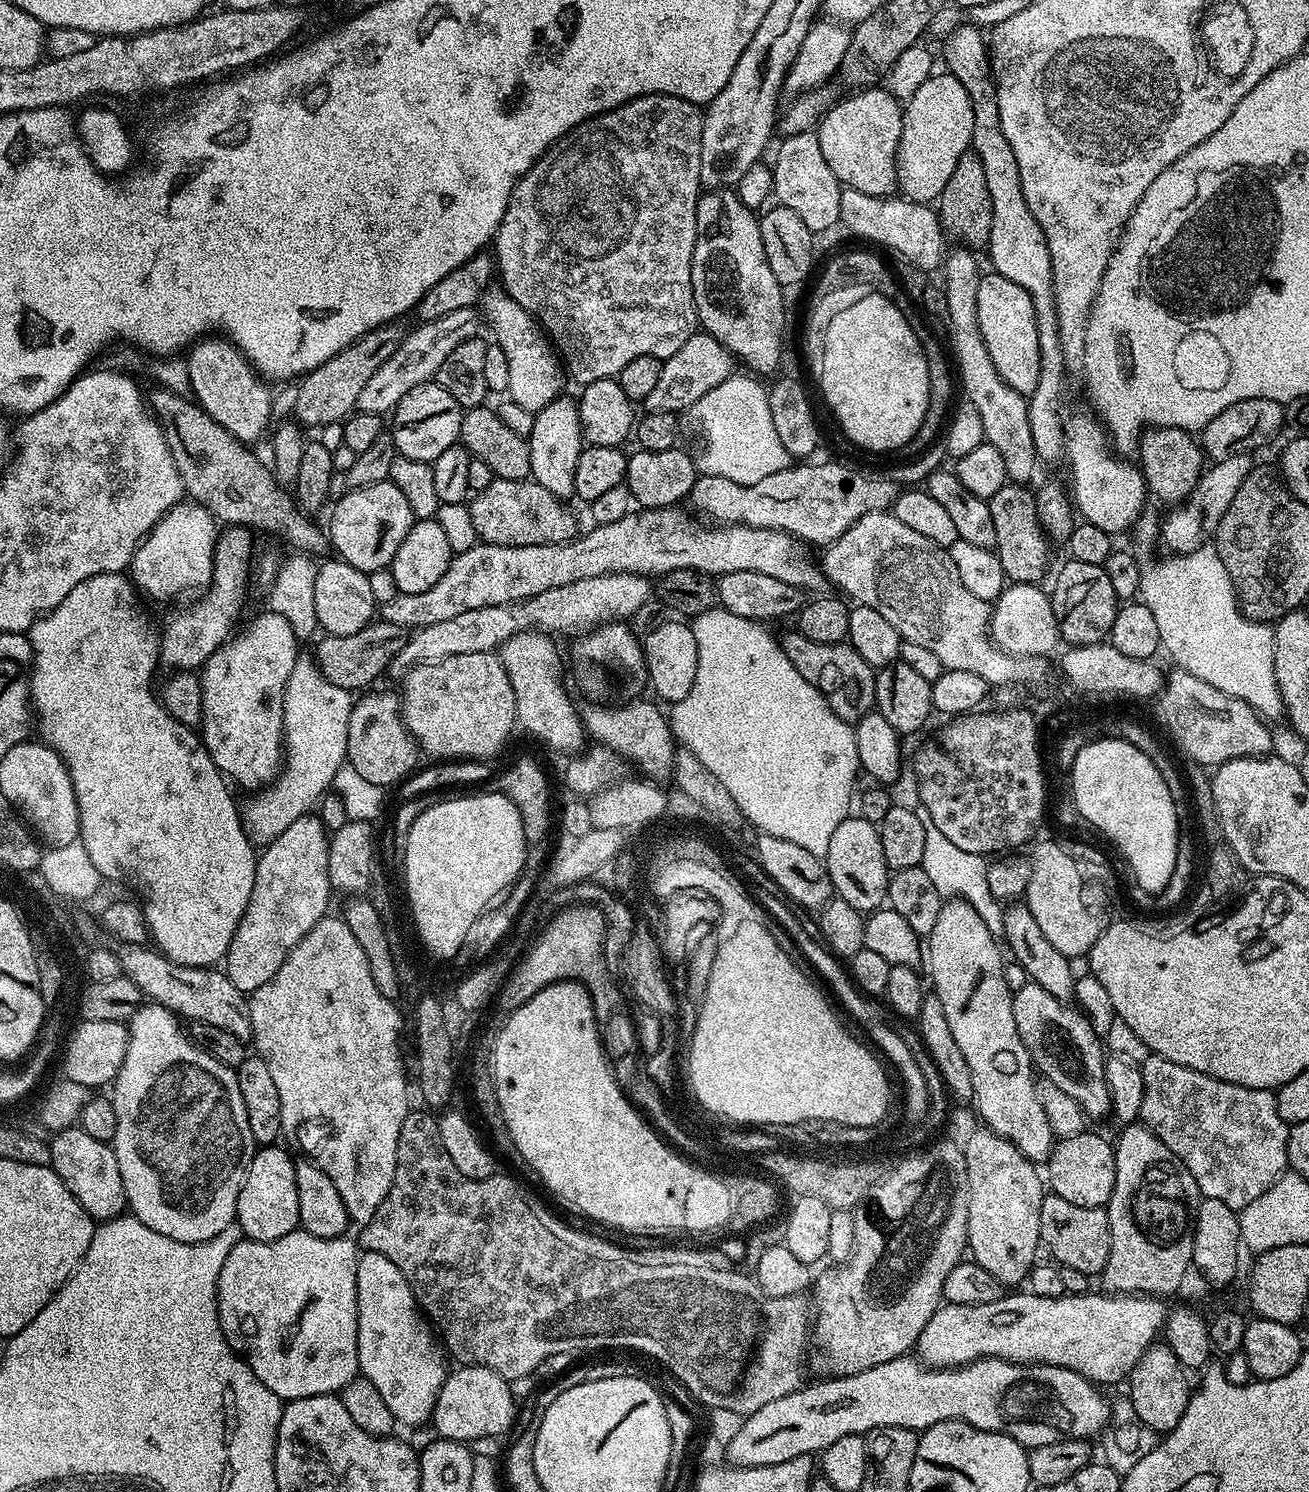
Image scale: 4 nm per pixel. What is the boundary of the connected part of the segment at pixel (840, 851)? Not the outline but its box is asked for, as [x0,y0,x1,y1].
[826,814,890,914]

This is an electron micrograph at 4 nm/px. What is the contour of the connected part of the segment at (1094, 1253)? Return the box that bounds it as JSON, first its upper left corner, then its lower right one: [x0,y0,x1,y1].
[1040,1195,1110,1278]

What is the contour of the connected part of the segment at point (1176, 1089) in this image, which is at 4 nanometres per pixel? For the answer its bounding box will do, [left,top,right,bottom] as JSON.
[1139,1054,1289,1210]

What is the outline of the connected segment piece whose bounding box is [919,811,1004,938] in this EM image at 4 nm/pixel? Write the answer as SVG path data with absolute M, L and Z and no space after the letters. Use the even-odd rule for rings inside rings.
M925 811L919 813L923 829L926 832L926 846L923 847L920 866L926 870L927 877L934 882L935 889L943 898L955 898L970 902L974 910L978 910L982 922L986 922L986 930L990 934L1000 938L1004 935L1004 908L1001 901L997 900L990 892L990 885L987 881L989 861L978 854L970 854L970 850L962 850L950 842L950 838L942 835L942 830L934 826L934 818Z

